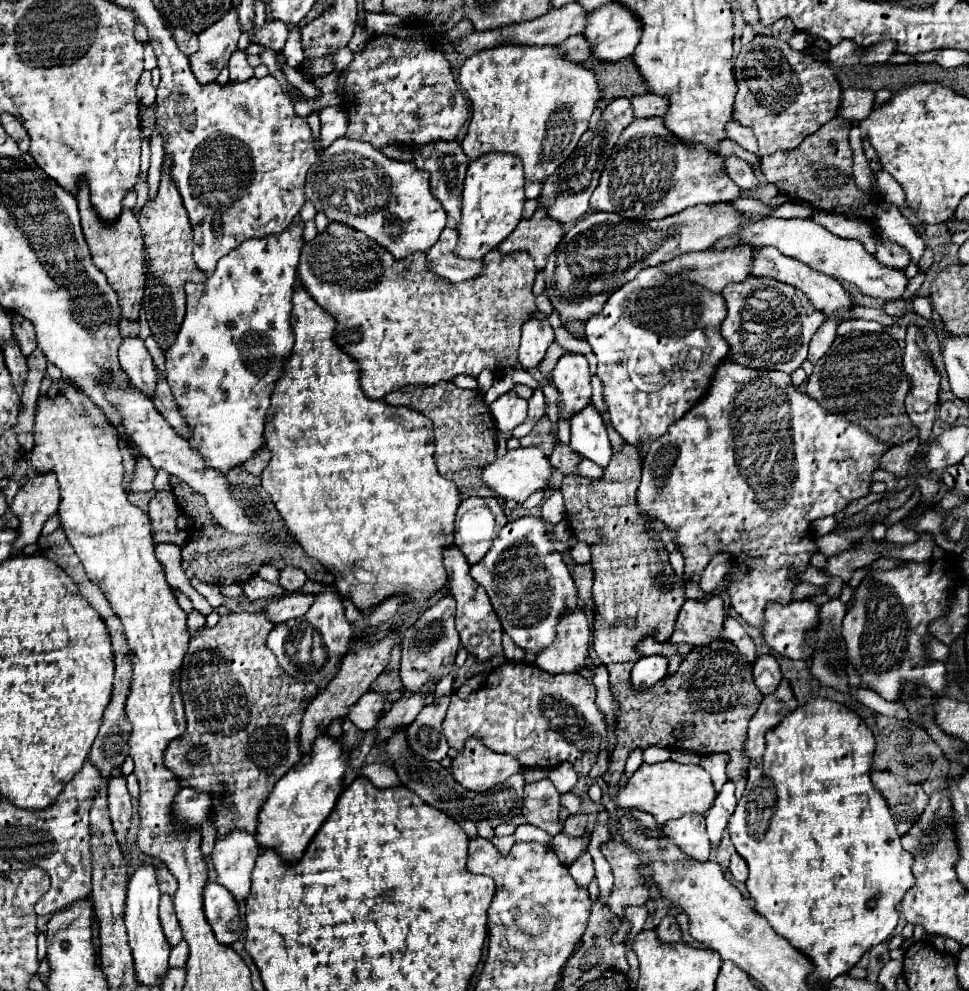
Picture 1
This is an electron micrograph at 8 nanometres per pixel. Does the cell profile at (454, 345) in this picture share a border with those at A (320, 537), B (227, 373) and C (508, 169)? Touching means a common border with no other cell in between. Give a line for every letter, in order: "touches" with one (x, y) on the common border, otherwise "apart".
A: touches (337, 342)
B: touches (298, 261)
C: touches (488, 251)

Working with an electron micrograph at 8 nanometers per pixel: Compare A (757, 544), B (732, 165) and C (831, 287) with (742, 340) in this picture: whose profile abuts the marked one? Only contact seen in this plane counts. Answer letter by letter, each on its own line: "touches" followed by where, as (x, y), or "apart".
A: touches (757, 368)
B: apart
C: touches (797, 287)

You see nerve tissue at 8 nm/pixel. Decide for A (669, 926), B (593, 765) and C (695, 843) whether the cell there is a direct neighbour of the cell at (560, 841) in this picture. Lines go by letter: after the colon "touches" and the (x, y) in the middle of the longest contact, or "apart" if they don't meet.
A: apart
B: apart
C: apart

